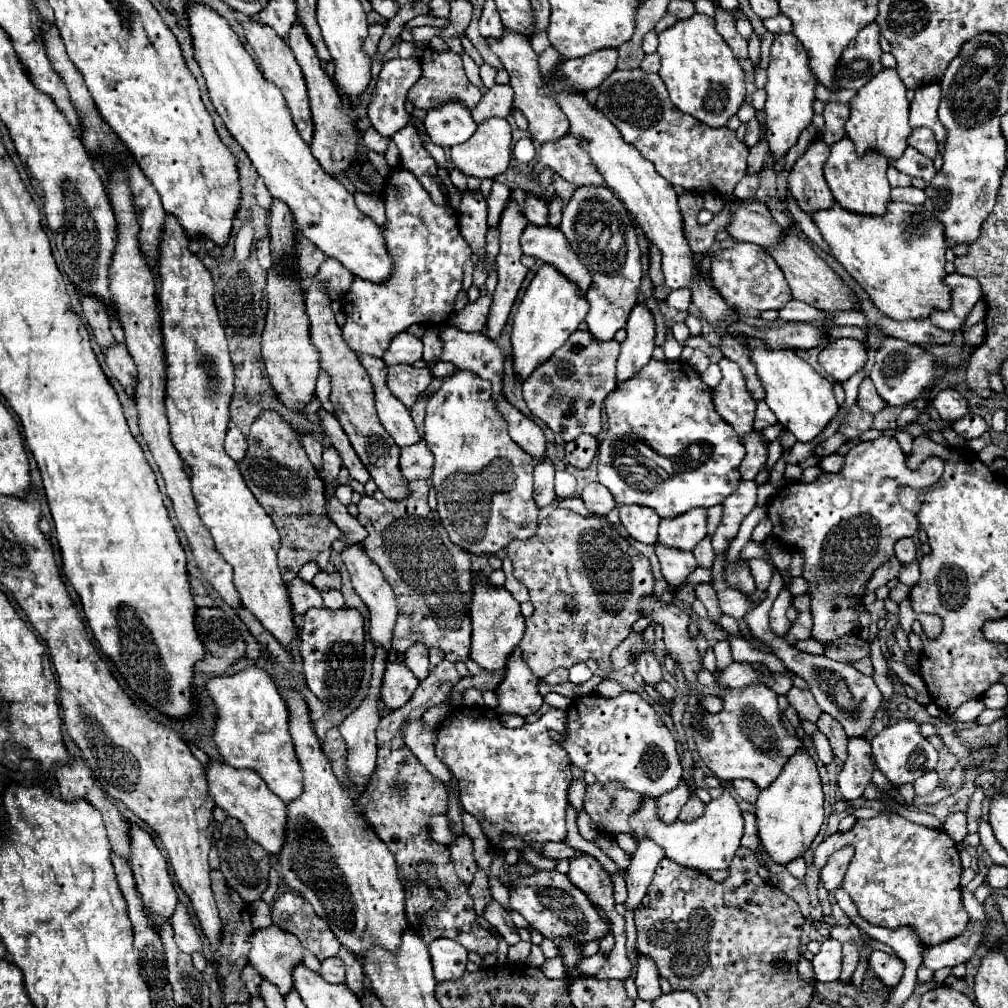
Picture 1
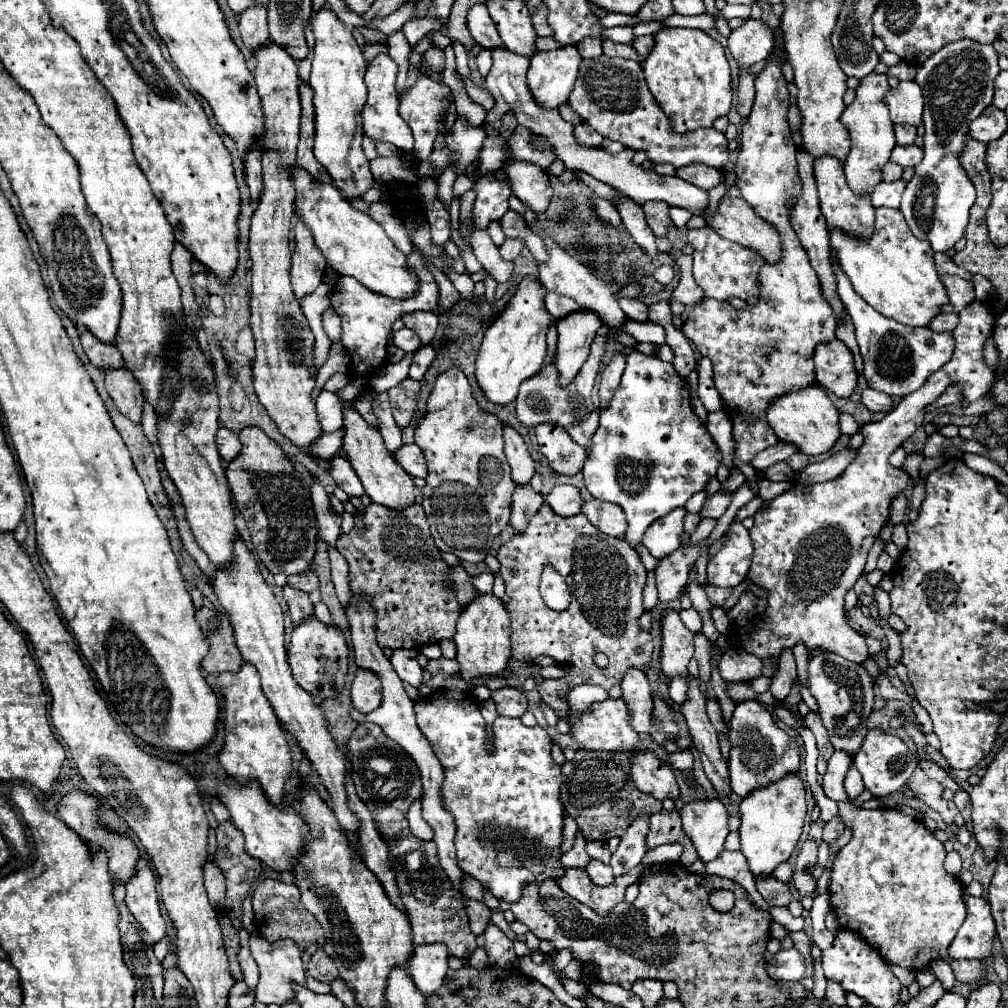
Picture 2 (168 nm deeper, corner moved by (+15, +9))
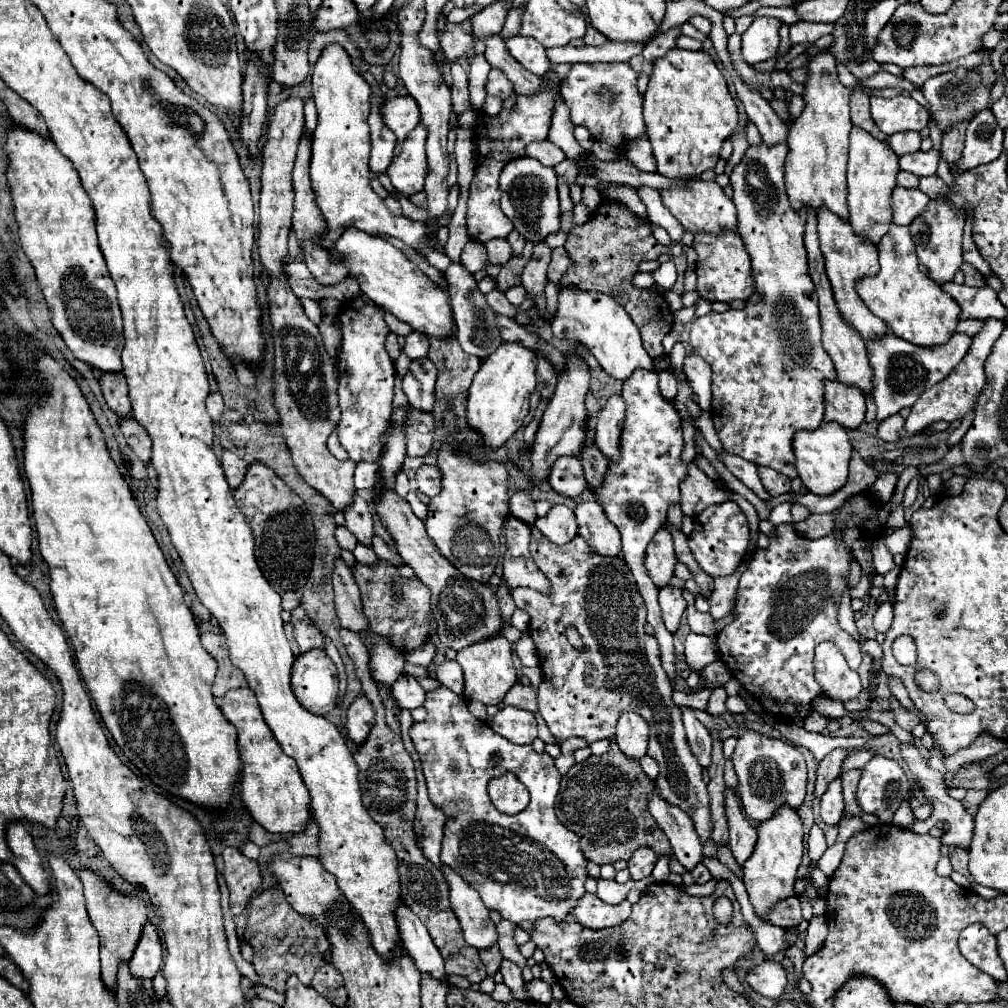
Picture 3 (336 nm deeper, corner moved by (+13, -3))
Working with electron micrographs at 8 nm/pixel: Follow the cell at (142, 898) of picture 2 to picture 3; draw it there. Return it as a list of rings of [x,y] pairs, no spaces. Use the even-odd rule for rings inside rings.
[[[151,923],[145,925],[143,935],[137,943],[137,949],[129,963],[131,977],[137,979],[153,979],[163,967],[163,945]]]

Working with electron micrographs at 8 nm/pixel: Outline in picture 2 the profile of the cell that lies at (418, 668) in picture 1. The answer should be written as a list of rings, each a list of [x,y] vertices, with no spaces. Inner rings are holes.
[[[395,649],[391,655],[391,665],[401,677],[401,681],[419,687],[423,681],[423,671],[417,663],[417,651],[415,649]]]

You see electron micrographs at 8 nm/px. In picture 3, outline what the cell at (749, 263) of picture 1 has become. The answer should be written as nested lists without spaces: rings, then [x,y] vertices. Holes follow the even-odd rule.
[[[723,231],[723,235],[695,235],[693,249],[697,251],[697,291],[707,301],[747,301],[755,289],[751,275],[751,259],[743,247],[743,241],[733,231]]]

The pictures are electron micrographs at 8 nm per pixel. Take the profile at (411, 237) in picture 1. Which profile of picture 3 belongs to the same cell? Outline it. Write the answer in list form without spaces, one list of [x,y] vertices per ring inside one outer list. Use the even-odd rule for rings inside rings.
[[[363,295],[345,303],[339,321],[343,331],[343,345],[337,355],[341,407],[341,423],[337,427],[337,435],[351,461],[377,461],[381,457],[381,435],[385,433],[393,411],[391,403],[395,367],[383,345],[389,327],[381,309],[375,303],[369,303],[369,299]]]

